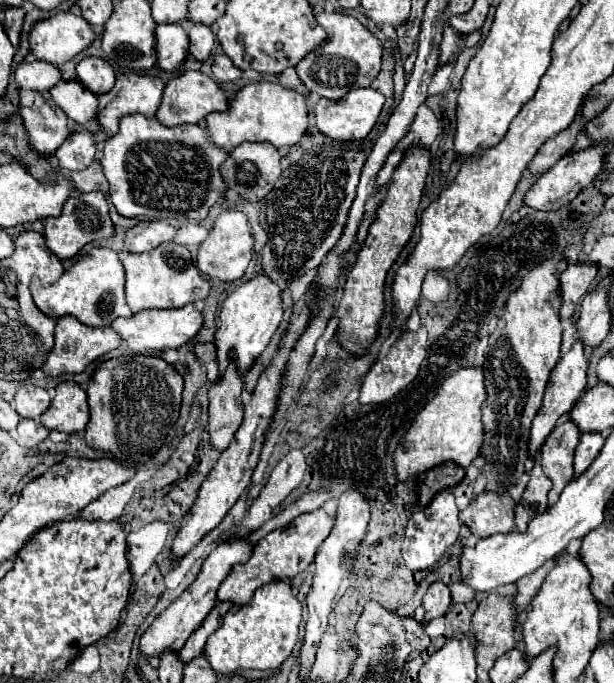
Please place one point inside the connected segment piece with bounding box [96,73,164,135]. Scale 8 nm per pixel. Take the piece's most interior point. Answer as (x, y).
(133, 93)

